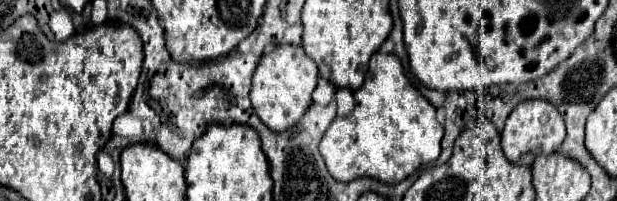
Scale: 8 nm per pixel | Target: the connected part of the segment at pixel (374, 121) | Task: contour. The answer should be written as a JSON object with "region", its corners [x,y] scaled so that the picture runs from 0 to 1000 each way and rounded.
{"region":[[[635,264],[603,274],[590,423],[580,453],[574,453],[574,493],[577,493],[577,532],[571,572],[558,592],[554,582],[541,592],[519,701],[519,761],[525,781],[528,841],[545,900],[603,881],[619,910],[642,920],[652,910],[658,881],[665,881],[677,831],[703,801],[713,771],[713,701],[720,672],[720,632],[707,602],[707,532],[700,532],[700,512],[671,443],[671,423],[655,373],[652,313],[642,274]]]}

